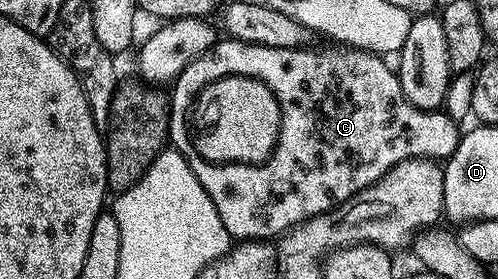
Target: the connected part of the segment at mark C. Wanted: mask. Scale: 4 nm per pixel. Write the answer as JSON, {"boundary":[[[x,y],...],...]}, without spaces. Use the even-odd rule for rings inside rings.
{"boundary":[[[232,37],[218,38],[217,44],[187,64],[172,80],[169,95],[169,143],[191,165],[191,173],[199,177],[199,185],[207,189],[207,197],[219,213],[219,221],[227,233],[237,241],[269,241],[284,235],[295,225],[316,215],[323,215],[348,204],[354,197],[370,190],[399,161],[422,157],[448,160],[455,153],[463,131],[459,123],[444,110],[420,111],[407,101],[396,70],[385,64],[386,60],[362,49],[341,51],[313,51],[275,49],[267,45],[255,45]],[[242,75],[263,83],[280,100],[281,125],[277,141],[268,159],[261,163],[214,163],[201,158],[191,134],[191,112],[198,95],[205,87],[227,78]]]}

